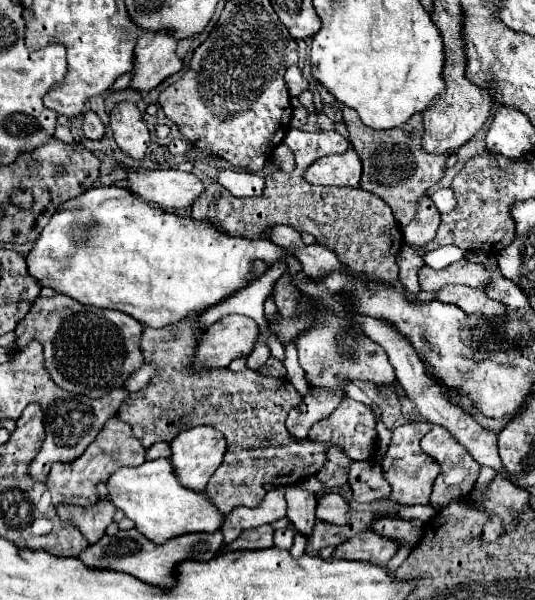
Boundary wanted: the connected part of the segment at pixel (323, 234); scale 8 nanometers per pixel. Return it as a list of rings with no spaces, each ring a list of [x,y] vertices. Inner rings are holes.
[[[291,128],[283,140],[293,154],[297,168],[293,172],[275,172],[267,176],[267,184],[261,196],[235,198],[223,196],[221,184],[211,184],[199,200],[193,204],[191,216],[195,220],[211,220],[213,226],[225,234],[241,238],[261,238],[271,226],[287,224],[297,232],[313,234],[321,246],[327,246],[337,254],[339,262],[349,266],[357,274],[367,274],[379,282],[397,282],[397,262],[395,256],[403,246],[403,234],[397,228],[391,208],[371,192],[361,188],[317,188],[303,180],[303,170],[313,164],[319,156],[343,154],[349,142],[335,130],[329,132],[303,132]]]

